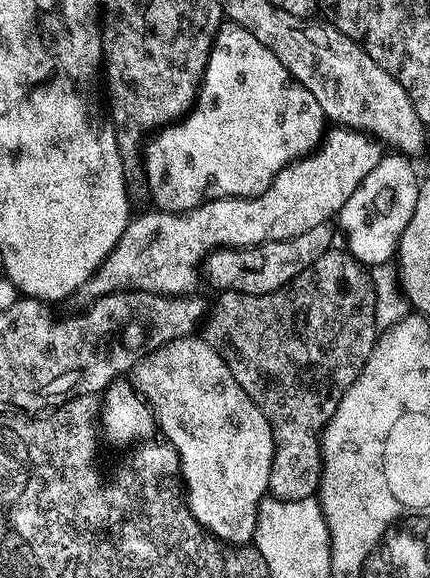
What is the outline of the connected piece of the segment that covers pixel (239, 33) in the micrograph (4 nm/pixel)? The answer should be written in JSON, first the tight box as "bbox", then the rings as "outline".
{"bbox":[141,23,325,212],"outline":[[[220,23],[211,41],[207,65],[193,110],[182,118],[160,127],[151,141],[146,141],[141,156],[145,188],[151,192],[156,209],[165,212],[191,212],[208,200],[254,198],[261,195],[279,171],[292,160],[306,156],[325,135],[325,117],[317,98],[305,90],[285,70],[277,54],[266,43],[257,42],[250,27]]]}

